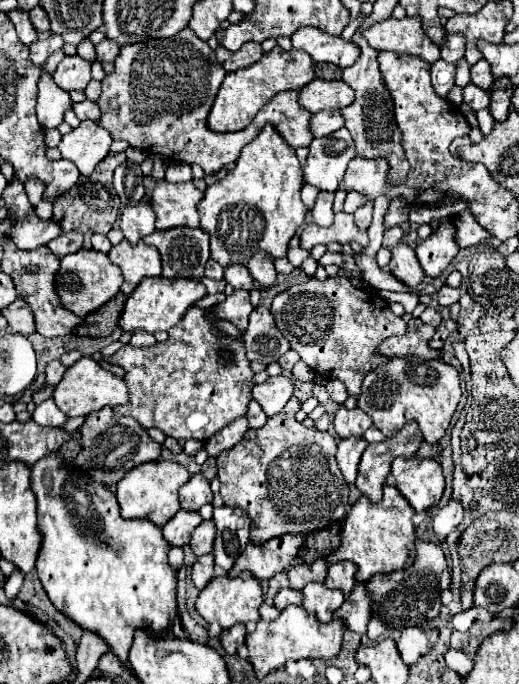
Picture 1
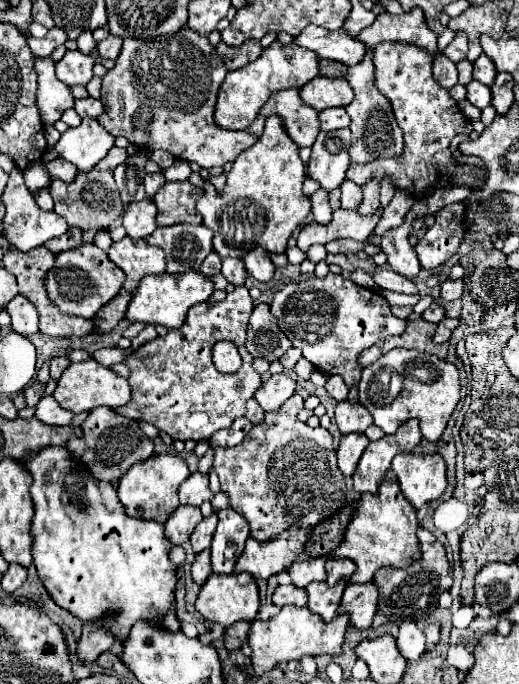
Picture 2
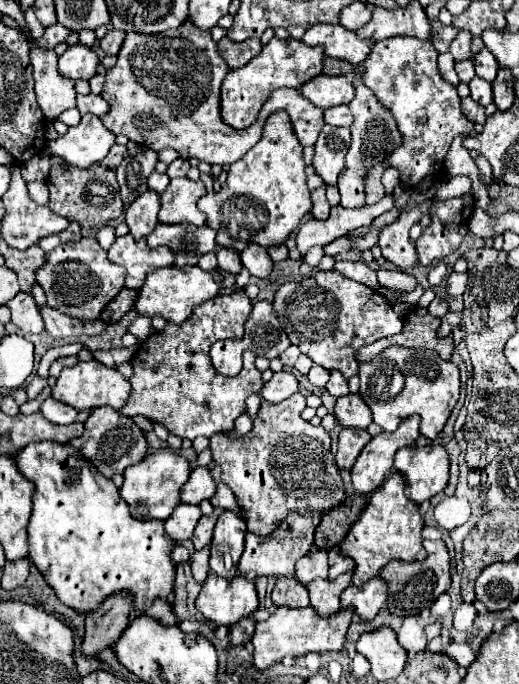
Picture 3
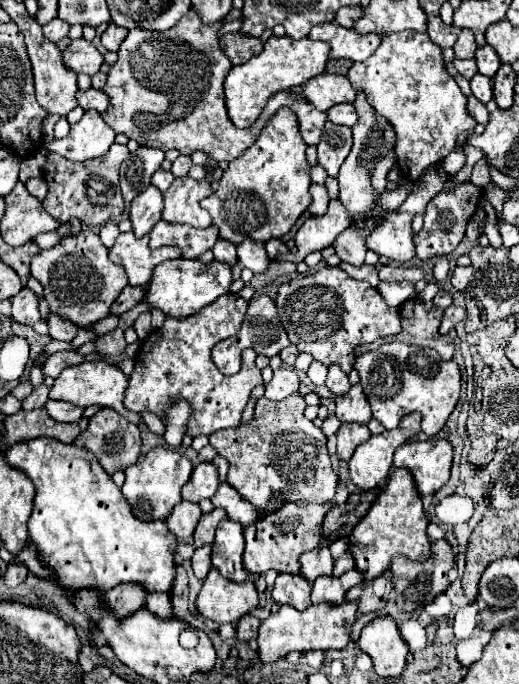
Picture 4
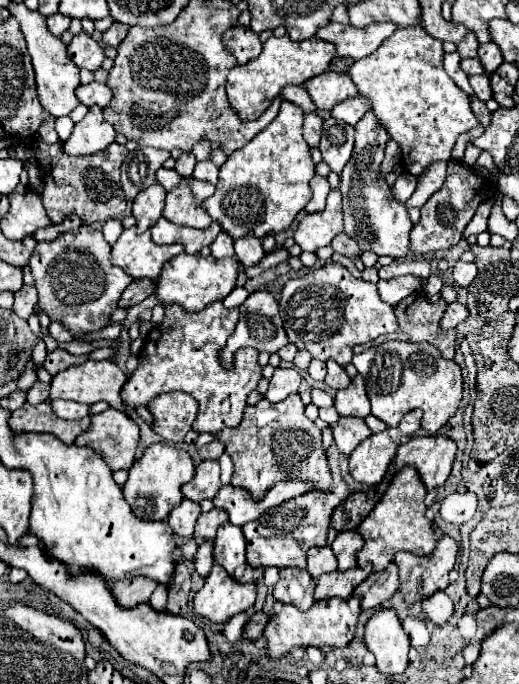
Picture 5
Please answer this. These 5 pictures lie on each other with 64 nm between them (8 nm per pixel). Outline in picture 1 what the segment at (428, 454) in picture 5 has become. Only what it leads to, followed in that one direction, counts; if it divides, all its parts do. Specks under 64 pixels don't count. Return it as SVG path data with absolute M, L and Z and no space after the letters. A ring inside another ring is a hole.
M396 458L392 462L396 488L416 512L422 512L440 502L444 492L442 466L434 458Z

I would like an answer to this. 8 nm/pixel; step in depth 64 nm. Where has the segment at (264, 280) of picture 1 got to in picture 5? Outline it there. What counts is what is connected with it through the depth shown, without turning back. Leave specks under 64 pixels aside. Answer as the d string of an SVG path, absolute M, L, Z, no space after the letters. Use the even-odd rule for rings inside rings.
M248 232L246 236L234 240L234 250L236 250L236 258L240 260L242 266L258 264L264 256L262 242L256 236L252 236L252 232Z

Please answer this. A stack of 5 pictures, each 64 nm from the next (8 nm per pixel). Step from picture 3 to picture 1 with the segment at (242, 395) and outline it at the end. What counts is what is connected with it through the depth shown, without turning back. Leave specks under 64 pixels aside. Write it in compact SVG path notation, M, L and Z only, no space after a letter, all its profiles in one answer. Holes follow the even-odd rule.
M234 290L232 296L214 308L214 318L234 324L240 338L222 332L216 320L208 318L208 310L192 306L184 314L184 320L168 330L170 336L166 342L156 342L154 346L140 350L130 344L122 346L110 356L110 362L126 370L124 380L130 390L130 400L116 408L116 412L136 418L144 428L158 428L176 440L194 438L200 442L206 442L232 420L246 416L252 388L256 386L244 348L244 332L250 312L250 294L246 290ZM222 348L234 354L234 364L220 362L218 352Z

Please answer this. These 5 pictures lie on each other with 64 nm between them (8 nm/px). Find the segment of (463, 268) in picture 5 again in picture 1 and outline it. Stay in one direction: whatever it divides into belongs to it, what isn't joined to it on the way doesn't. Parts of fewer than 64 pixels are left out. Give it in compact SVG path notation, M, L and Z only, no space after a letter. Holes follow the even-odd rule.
M444 284L444 286L438 290L438 302L440 302L442 306L454 304L454 302L458 302L458 298L460 298L460 288L452 288L452 286Z

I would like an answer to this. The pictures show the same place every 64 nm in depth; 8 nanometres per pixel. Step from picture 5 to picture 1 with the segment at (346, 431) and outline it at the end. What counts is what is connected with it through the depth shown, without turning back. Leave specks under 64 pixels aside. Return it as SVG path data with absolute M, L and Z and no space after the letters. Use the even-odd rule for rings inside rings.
M344 438L338 444L338 452L336 452L336 460L338 466L344 474L346 482L354 482L356 480L356 472L358 472L358 462L362 452L366 450L368 442L364 438Z

